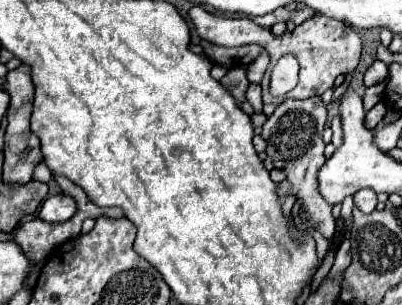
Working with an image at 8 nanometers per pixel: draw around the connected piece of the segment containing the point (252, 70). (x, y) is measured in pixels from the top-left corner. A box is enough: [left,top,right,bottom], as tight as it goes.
[247,50,269,82]

